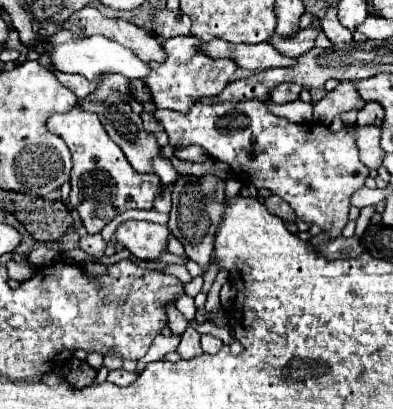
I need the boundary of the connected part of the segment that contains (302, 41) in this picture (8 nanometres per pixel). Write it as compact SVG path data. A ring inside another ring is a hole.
M304 28L304 30L298 30L298 34L290 36L290 38L278 38L276 34L272 34L268 38L268 42L282 54L282 56L288 56L288 58L298 58L300 54L308 52L312 46L314 46L314 38L316 38L318 30L314 28Z

